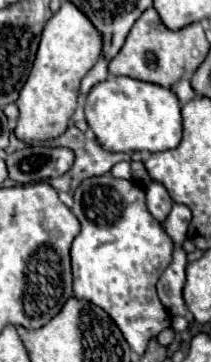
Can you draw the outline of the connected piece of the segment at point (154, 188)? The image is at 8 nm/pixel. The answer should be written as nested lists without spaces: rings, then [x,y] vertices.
[[[152,182],[146,186],[146,206],[148,212],[156,218],[156,220],[164,220],[172,208],[172,198],[168,196],[166,188],[158,182]]]

